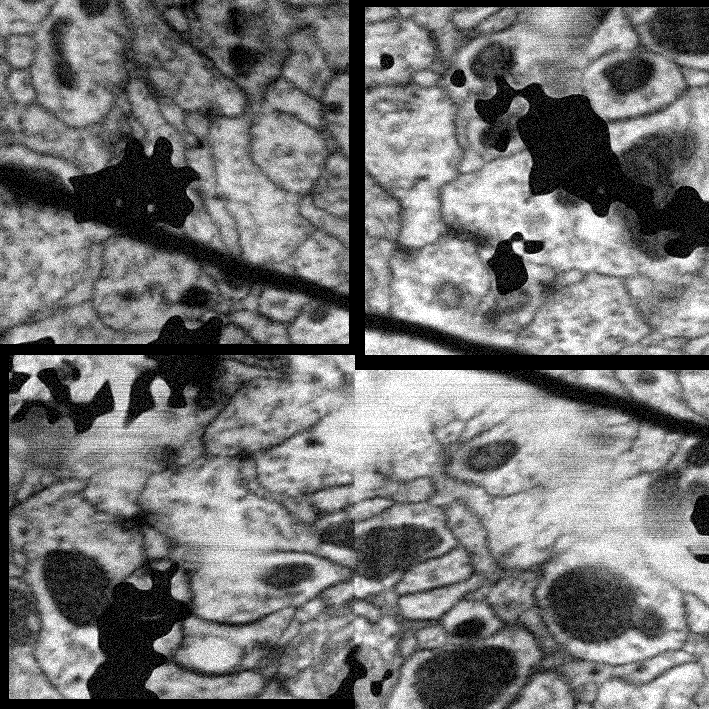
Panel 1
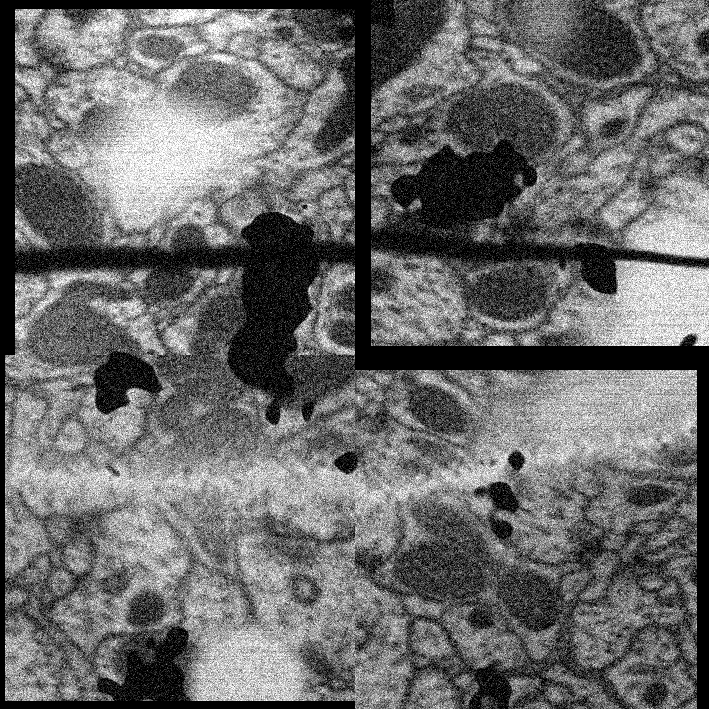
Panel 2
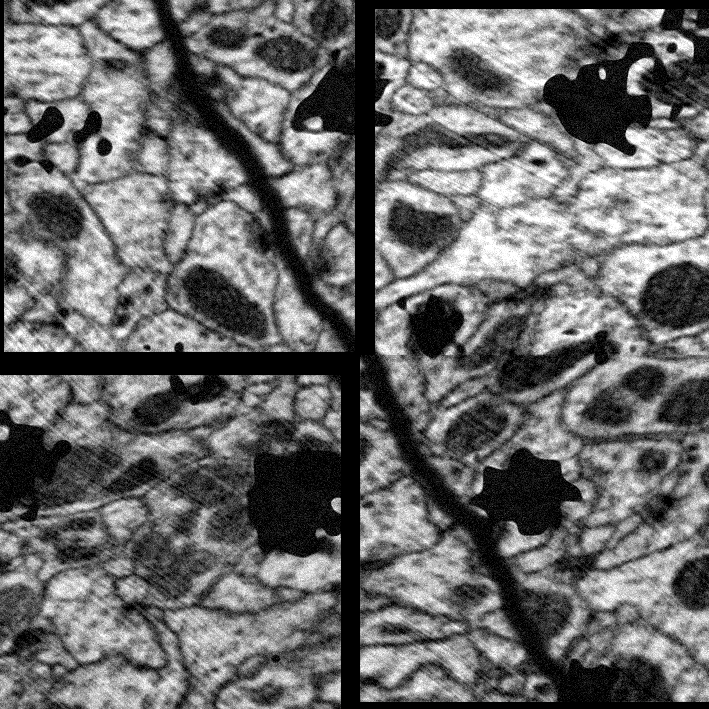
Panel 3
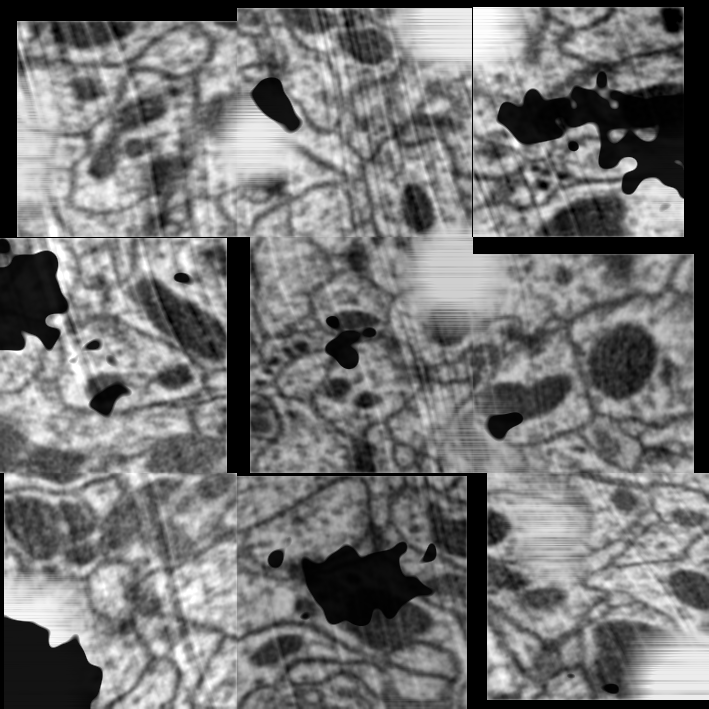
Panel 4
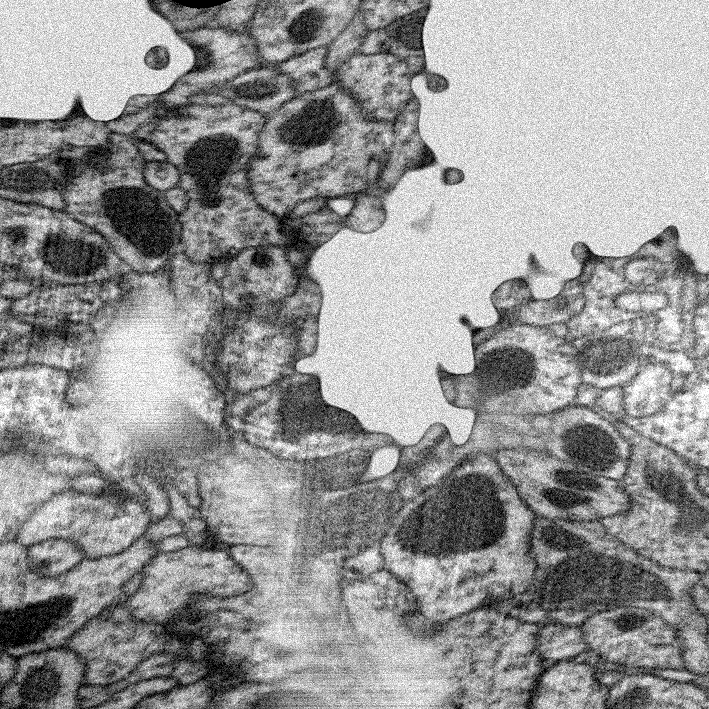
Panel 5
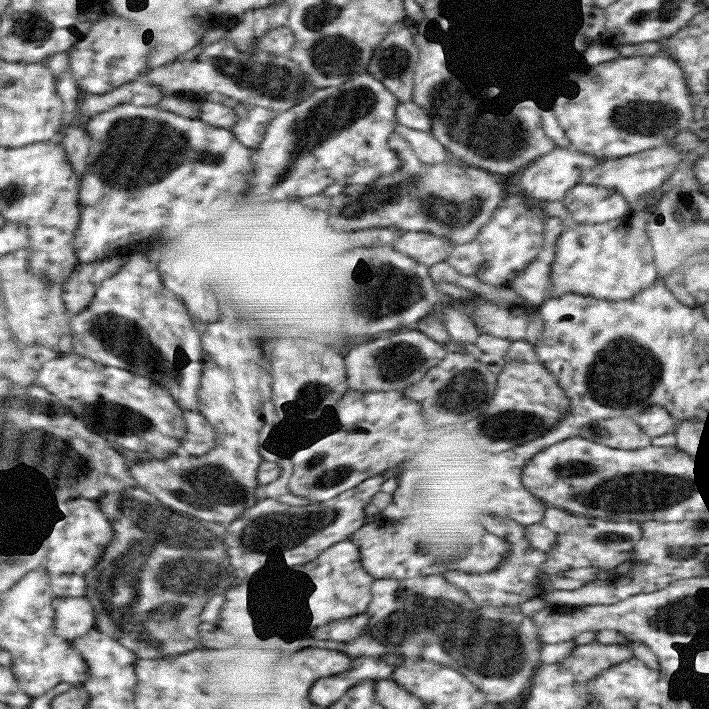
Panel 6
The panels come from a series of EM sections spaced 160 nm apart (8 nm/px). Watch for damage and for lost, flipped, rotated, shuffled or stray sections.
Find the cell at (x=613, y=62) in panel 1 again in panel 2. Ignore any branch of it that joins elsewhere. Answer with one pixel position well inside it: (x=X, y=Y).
(x=690, y=141)

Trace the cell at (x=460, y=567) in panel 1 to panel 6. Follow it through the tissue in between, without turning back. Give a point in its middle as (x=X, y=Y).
(x=443, y=691)

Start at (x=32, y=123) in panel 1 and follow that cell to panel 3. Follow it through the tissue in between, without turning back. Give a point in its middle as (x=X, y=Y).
(x=134, y=213)

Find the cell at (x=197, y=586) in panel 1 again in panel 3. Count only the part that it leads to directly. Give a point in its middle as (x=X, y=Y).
(x=252, y=706)

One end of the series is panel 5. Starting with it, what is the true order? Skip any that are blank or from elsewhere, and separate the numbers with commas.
5, 2, 6, 3, 4, 1

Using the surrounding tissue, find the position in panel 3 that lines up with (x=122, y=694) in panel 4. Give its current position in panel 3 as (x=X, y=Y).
(x=146, y=669)

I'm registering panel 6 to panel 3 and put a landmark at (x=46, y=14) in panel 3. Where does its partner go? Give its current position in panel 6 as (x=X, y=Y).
(x=19, y=59)

